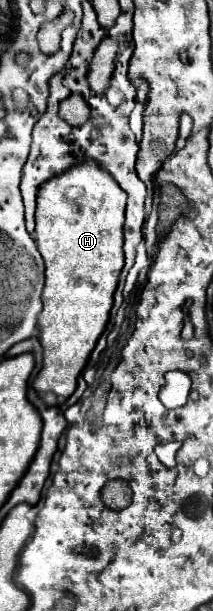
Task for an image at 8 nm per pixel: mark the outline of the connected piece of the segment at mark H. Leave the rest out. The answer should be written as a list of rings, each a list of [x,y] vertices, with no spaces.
[[[80,162],[80,164],[72,166],[72,170],[68,170],[68,174],[60,174],[60,178],[52,178],[52,182],[46,182],[40,188],[40,198],[38,198],[38,206],[36,206],[36,244],[38,244],[38,250],[40,250],[42,258],[44,258],[44,262],[46,262],[46,284],[44,284],[44,292],[42,292],[44,308],[42,308],[40,316],[38,316],[38,330],[40,330],[38,340],[40,340],[42,348],[44,348],[44,366],[42,366],[42,372],[38,372],[38,376],[32,382],[32,388],[38,394],[54,392],[60,400],[66,400],[76,390],[76,380],[78,380],[80,372],[84,370],[84,366],[88,362],[88,356],[94,350],[100,334],[106,328],[108,314],[110,314],[110,308],[112,308],[112,302],[114,302],[114,290],[118,286],[118,276],[120,276],[120,270],[124,266],[124,252],[122,252],[122,246],[120,246],[120,230],[124,226],[124,206],[126,206],[124,190],[120,190],[116,186],[116,182],[112,182],[112,178],[108,178],[108,174],[104,174],[92,162]]]

